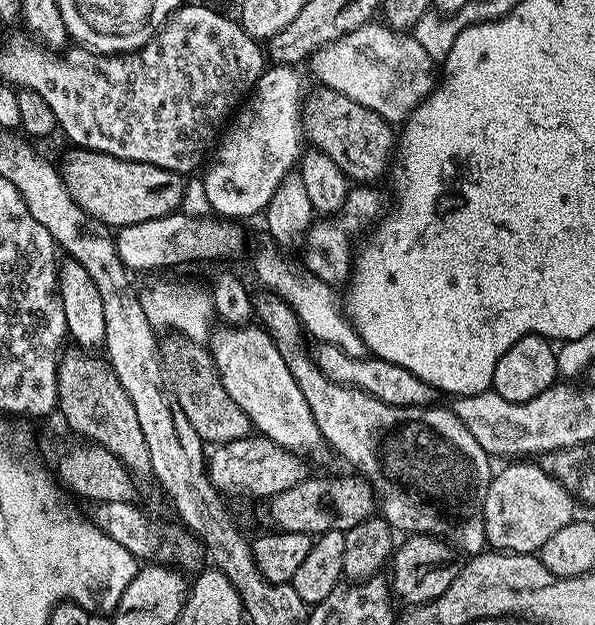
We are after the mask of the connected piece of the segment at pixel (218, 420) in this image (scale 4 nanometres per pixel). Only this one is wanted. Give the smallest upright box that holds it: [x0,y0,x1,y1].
[161,337,253,445]

